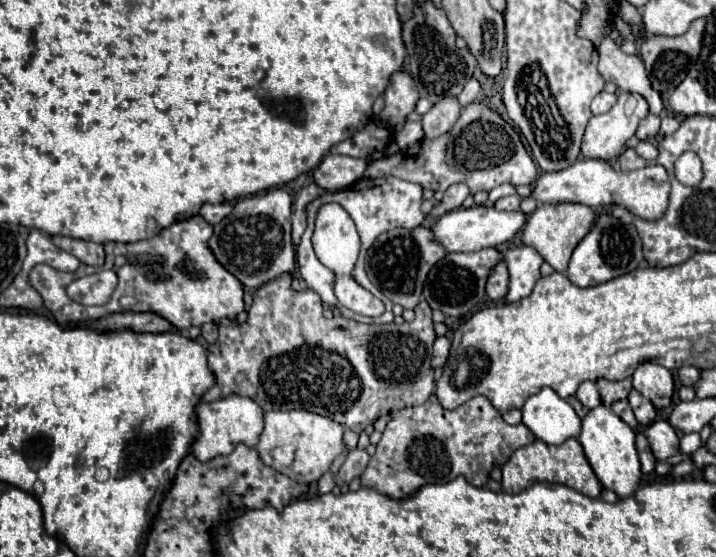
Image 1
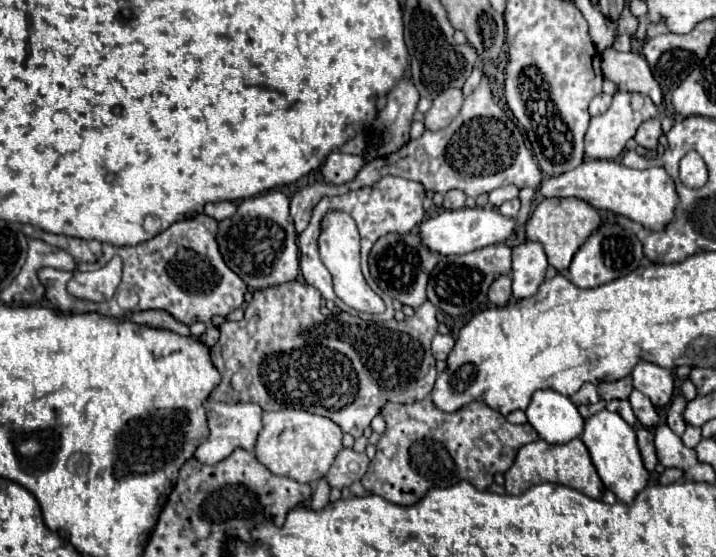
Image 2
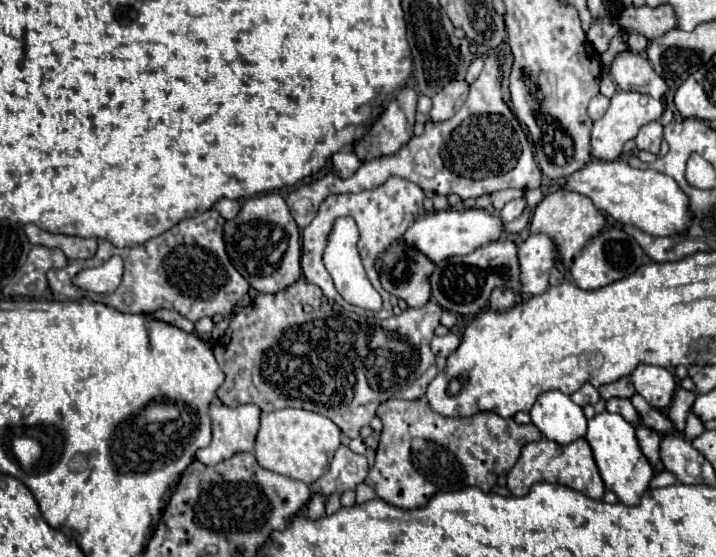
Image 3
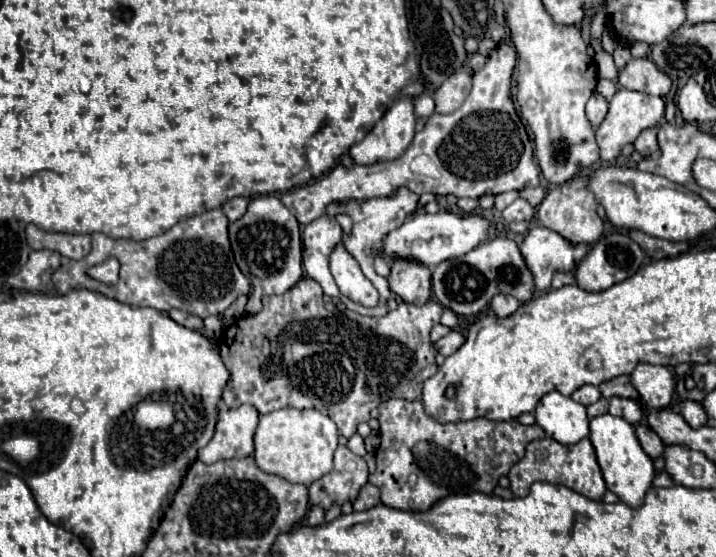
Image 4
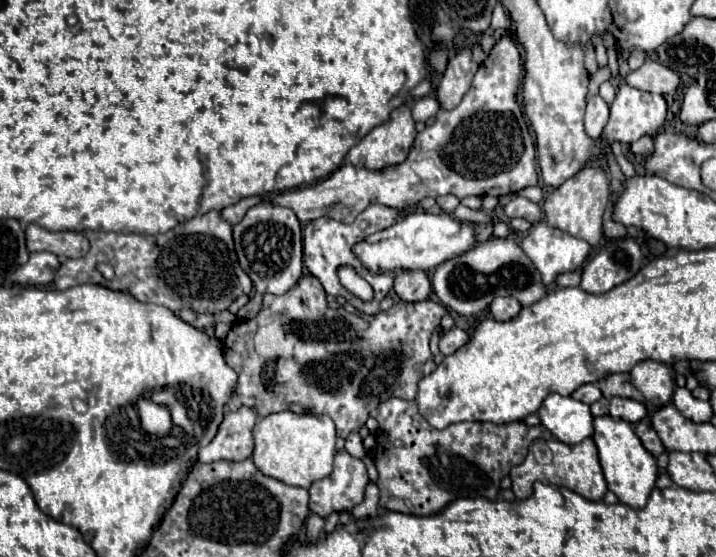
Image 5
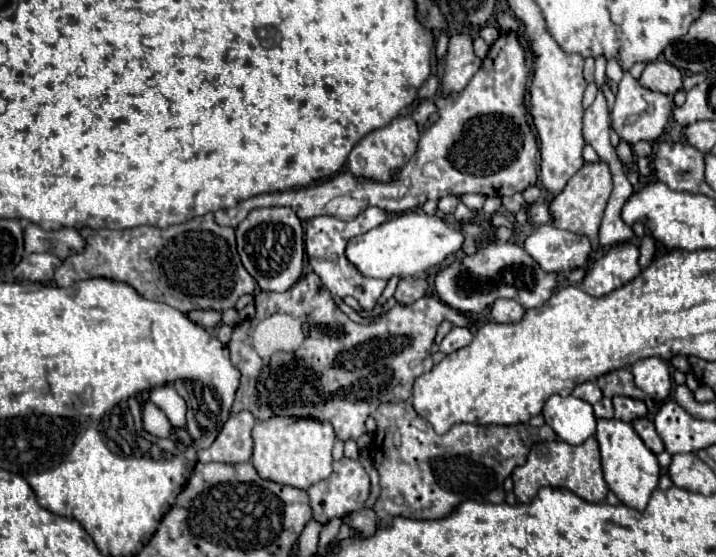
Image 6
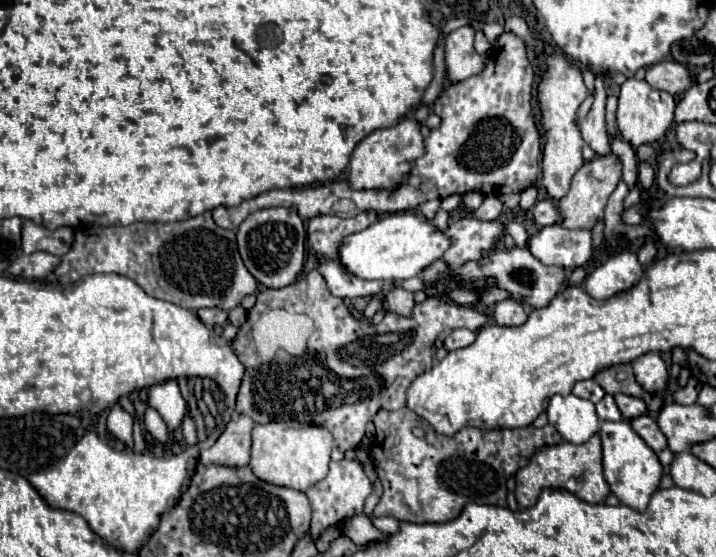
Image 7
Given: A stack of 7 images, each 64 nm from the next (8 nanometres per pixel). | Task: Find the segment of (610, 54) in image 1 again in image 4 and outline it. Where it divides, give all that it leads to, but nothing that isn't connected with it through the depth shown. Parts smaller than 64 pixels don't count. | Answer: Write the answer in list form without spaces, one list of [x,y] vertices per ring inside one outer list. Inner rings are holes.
[[[632,58],[624,70],[618,72],[618,82],[622,88],[646,92],[652,96],[666,96],[672,88],[672,80],[656,68],[652,60],[644,58]]]

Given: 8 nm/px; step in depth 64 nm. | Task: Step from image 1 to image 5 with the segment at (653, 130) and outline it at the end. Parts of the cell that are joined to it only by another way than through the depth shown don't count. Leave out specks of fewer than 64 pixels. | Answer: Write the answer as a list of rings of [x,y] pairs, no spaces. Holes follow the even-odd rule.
[[[642,136],[640,140],[636,140],[630,150],[636,154],[636,156],[650,156],[654,152],[654,138],[652,136]]]

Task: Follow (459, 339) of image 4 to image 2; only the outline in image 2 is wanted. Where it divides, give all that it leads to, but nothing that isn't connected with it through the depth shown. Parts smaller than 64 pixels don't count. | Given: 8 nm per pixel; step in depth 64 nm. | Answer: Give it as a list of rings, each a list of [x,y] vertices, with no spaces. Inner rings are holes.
[[[436,334],[434,336],[434,340],[432,340],[432,354],[434,354],[436,360],[446,360],[452,348],[454,348],[454,338],[450,334],[448,336],[444,336],[444,334]]]

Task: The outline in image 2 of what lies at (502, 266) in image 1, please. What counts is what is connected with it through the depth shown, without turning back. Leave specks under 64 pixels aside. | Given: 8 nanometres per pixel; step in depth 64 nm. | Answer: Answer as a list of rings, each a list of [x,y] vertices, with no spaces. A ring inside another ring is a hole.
[[[500,276],[490,284],[488,290],[488,300],[494,306],[506,306],[508,300],[512,296],[512,288],[510,288],[510,276]]]

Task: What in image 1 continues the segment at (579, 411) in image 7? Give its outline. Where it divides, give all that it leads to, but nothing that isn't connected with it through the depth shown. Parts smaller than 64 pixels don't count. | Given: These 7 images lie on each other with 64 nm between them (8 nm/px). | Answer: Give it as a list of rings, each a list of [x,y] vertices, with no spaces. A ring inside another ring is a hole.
[[[544,388],[530,396],[522,408],[522,424],[546,444],[562,444],[580,434],[580,418],[554,390]]]

